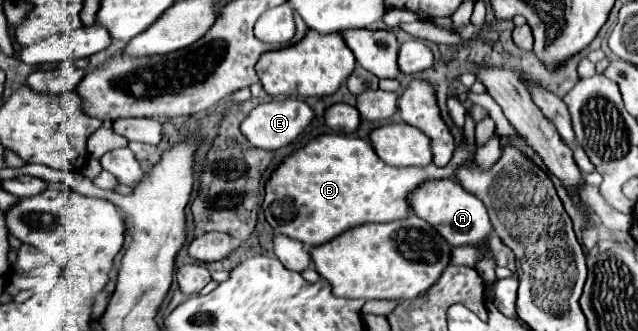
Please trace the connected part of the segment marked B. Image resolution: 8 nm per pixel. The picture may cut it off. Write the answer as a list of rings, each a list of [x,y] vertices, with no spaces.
[[[345,133],[320,135],[320,137],[312,139],[306,147],[294,151],[290,157],[286,157],[280,163],[280,167],[272,173],[270,181],[266,183],[266,197],[262,203],[262,211],[264,211],[266,221],[272,225],[272,229],[276,233],[296,239],[296,241],[304,243],[306,247],[318,247],[318,245],[324,245],[324,243],[332,241],[334,237],[342,235],[350,227],[358,227],[364,223],[390,223],[396,219],[406,219],[412,213],[408,195],[420,183],[452,177],[456,167],[460,167],[460,163],[464,163],[474,153],[476,153],[476,143],[468,143],[466,137],[462,135],[462,141],[460,141],[452,161],[446,167],[436,167],[434,163],[430,163],[426,169],[390,167],[376,155],[374,147],[366,139],[358,139],[352,134],[346,135]]]

